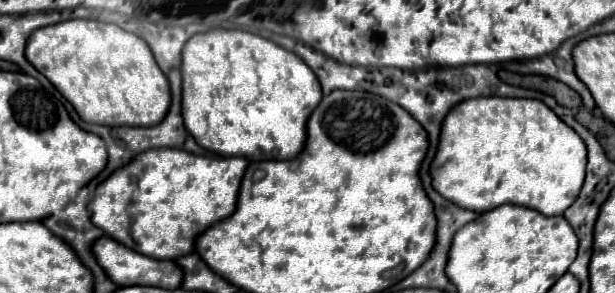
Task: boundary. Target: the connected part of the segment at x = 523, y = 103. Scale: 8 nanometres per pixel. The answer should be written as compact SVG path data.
M477 97L457 103L441 125L437 155L431 161L429 175L433 189L469 211L489 211L503 203L535 209L543 215L561 215L581 191L585 179L587 149L581 137L573 133L545 103L537 99Z

